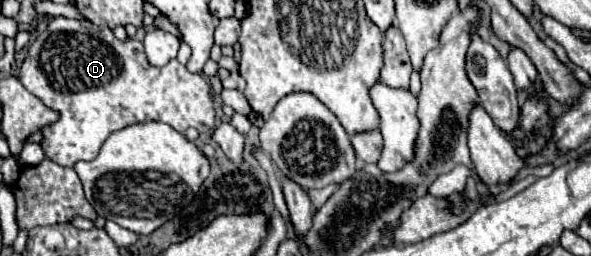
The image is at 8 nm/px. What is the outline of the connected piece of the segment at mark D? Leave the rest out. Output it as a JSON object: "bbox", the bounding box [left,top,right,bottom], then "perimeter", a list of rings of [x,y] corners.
{"bbox":[19,17,215,167],"perimeter":[[[55,17],[47,25],[47,29],[41,31],[29,45],[29,53],[21,65],[19,79],[29,93],[41,99],[49,109],[59,113],[59,119],[55,123],[41,127],[41,147],[47,159],[63,167],[73,167],[77,161],[95,159],[105,139],[113,131],[127,127],[129,123],[163,121],[181,135],[185,135],[189,127],[195,127],[199,133],[207,133],[215,125],[211,87],[201,75],[189,73],[177,59],[171,59],[163,67],[153,67],[145,57],[141,41],[119,41],[109,27],[99,27],[91,21]]]}

